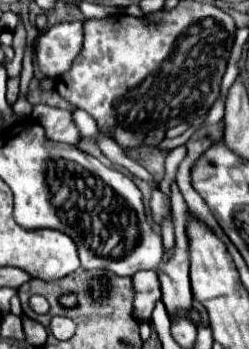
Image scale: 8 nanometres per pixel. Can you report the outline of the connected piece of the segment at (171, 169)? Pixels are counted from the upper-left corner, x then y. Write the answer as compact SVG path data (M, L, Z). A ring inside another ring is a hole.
M184 145L179 146L172 150L166 157L165 160L165 178L161 180L161 184L159 184L159 188L167 194L167 196L171 196L171 190L169 190L169 186L173 179L175 178L178 165L181 160L186 156L187 150Z

